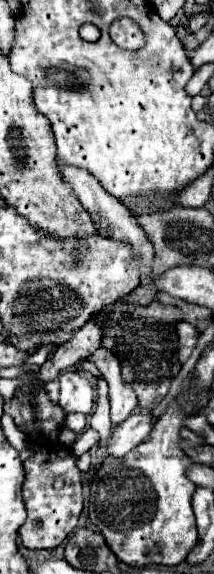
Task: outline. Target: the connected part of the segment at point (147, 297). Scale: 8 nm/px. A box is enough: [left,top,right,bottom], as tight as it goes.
[125,287,157,305]

